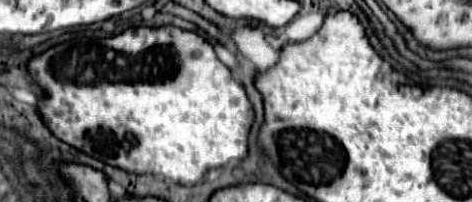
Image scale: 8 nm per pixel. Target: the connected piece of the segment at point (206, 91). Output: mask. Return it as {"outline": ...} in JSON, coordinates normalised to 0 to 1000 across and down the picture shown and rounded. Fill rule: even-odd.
{"outline":[[[356,124],[271,144],[229,193],[153,193],[68,282],[59,342],[97,450],[85,569],[106,649],[229,817],[292,866],[343,866],[377,916],[415,916],[445,837],[525,777],[525,658],[538,609],[534,510],[513,411],[458,282],[453,233],[407,153]]]}

